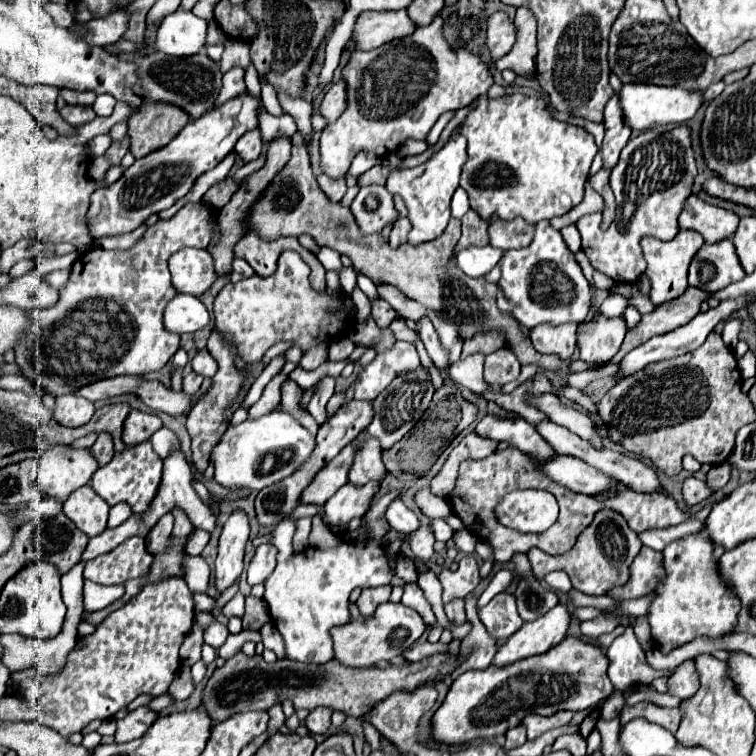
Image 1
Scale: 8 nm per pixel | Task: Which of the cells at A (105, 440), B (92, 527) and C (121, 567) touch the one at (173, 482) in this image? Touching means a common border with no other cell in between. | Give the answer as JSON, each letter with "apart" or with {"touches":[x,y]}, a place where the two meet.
{"A":"apart","B":{"touches":[99,533]},"C":{"touches":[116,546]}}

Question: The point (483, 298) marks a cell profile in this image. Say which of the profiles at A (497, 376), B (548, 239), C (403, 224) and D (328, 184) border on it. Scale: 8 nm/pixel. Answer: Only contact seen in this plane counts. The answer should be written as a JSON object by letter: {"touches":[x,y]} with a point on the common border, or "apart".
{"A":{"touches":[514,354]},"B":{"touches":[517,319]},"C":{"touches":[395,247]},"D":{"touches":[324,192]}}

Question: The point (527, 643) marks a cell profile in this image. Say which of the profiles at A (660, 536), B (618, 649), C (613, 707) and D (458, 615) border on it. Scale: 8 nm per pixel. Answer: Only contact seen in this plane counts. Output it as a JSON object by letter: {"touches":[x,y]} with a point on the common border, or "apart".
{"A":"apart","B":"apart","C":"apart","D":"apart"}

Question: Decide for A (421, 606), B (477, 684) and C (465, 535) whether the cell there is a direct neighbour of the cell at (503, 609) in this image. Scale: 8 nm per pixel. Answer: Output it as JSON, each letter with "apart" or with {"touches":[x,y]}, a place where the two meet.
{"A":"apart","B":"apart","C":"apart"}

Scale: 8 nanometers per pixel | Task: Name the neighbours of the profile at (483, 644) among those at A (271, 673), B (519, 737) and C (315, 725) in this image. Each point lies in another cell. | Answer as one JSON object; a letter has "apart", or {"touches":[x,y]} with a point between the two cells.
{"A":{"touches":[457,665]},"B":"apart","C":"apart"}

